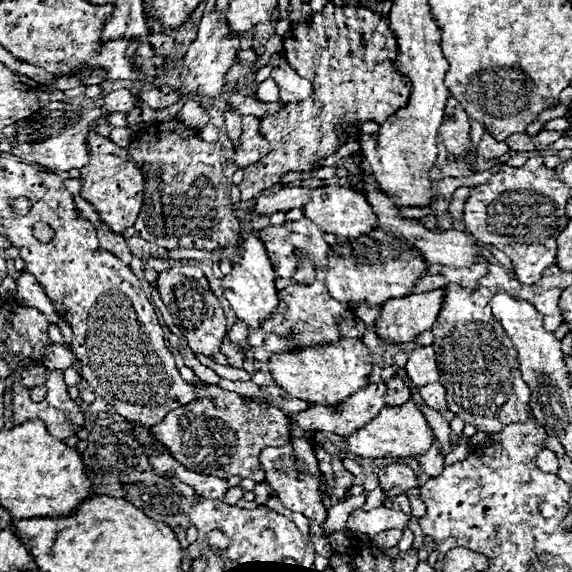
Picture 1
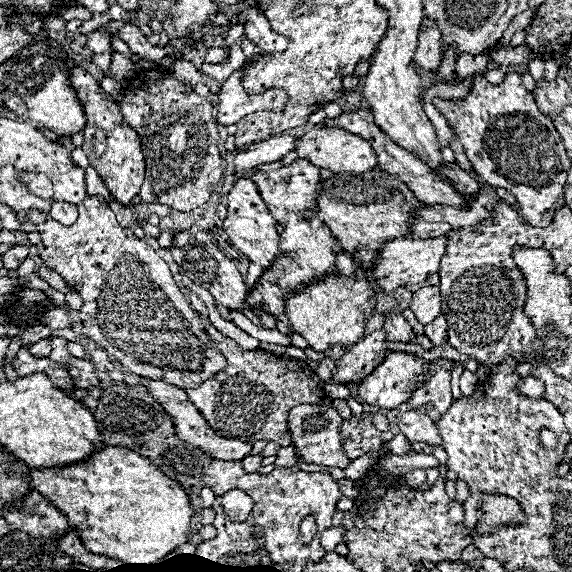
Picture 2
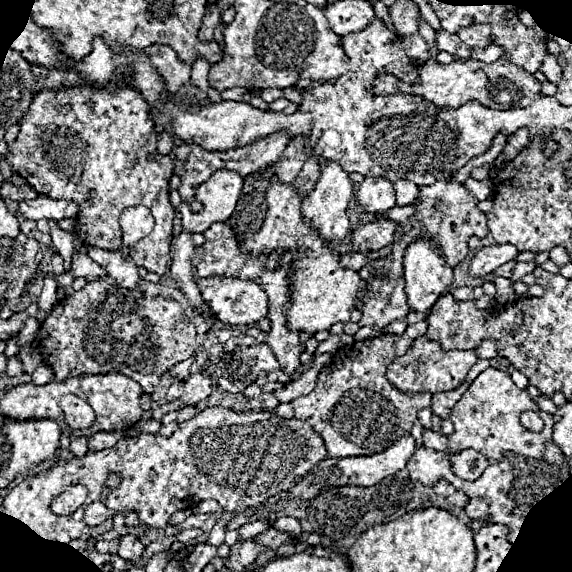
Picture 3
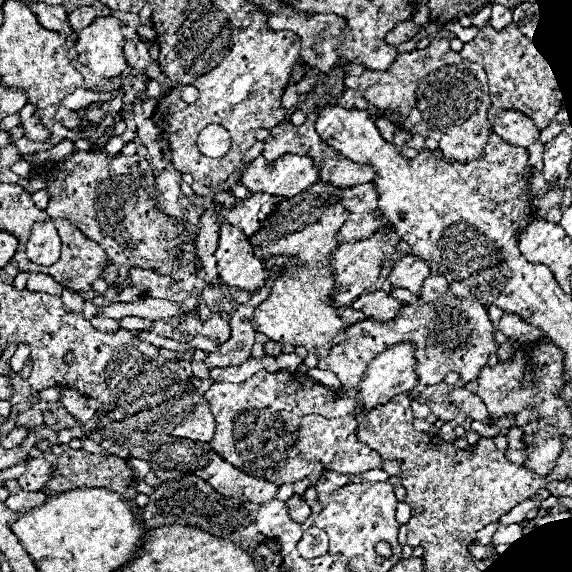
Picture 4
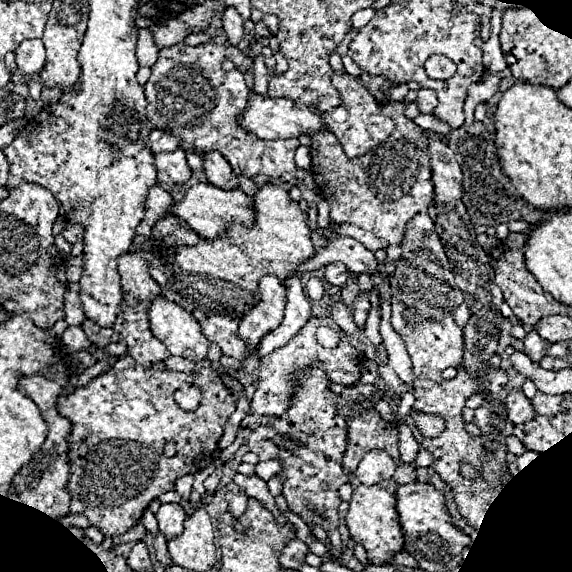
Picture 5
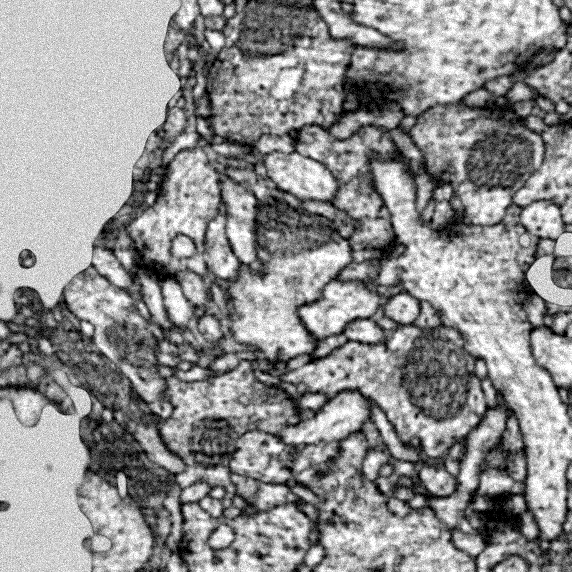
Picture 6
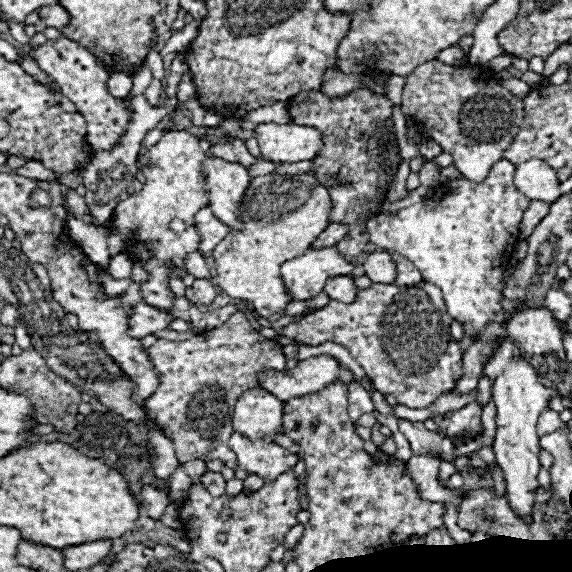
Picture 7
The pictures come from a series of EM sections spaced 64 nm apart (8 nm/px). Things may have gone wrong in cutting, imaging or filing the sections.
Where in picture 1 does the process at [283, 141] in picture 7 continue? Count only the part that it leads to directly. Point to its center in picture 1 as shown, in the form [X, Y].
[340, 211]

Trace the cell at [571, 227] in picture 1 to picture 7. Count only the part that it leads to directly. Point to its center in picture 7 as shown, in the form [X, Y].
[538, 180]

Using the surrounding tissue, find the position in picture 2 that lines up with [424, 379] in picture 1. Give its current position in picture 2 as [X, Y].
[428, 318]

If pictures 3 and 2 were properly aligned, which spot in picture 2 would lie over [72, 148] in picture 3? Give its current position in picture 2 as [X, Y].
[311, 5]

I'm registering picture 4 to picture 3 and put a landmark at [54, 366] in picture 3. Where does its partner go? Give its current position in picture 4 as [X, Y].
[57, 196]

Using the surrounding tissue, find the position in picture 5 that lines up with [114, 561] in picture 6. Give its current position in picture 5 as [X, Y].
[548, 112]

